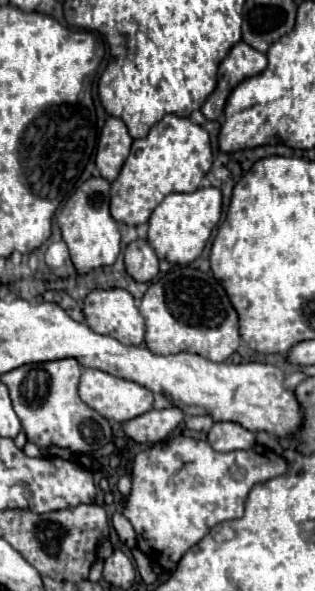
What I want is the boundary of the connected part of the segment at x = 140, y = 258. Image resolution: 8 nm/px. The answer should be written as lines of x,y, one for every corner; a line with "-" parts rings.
136,239
128,245
126,255
126,271
134,281
152,281
158,275
158,255
146,239

